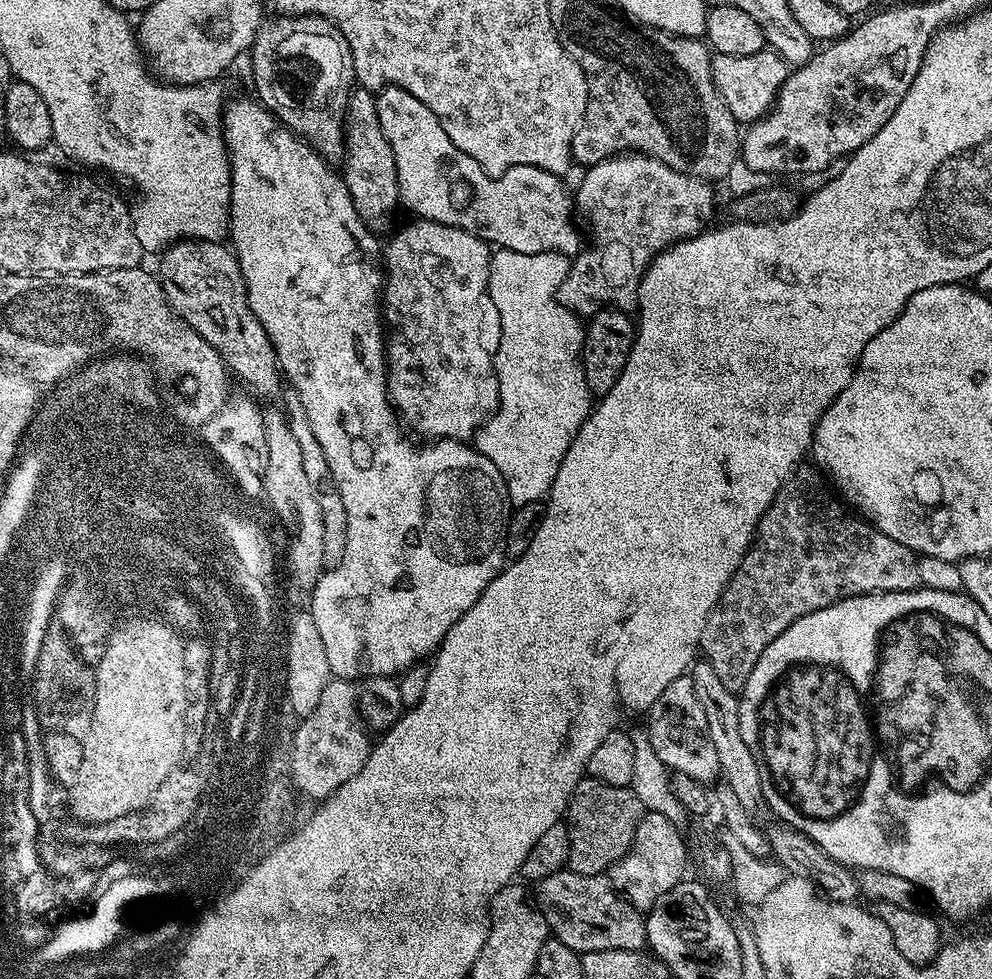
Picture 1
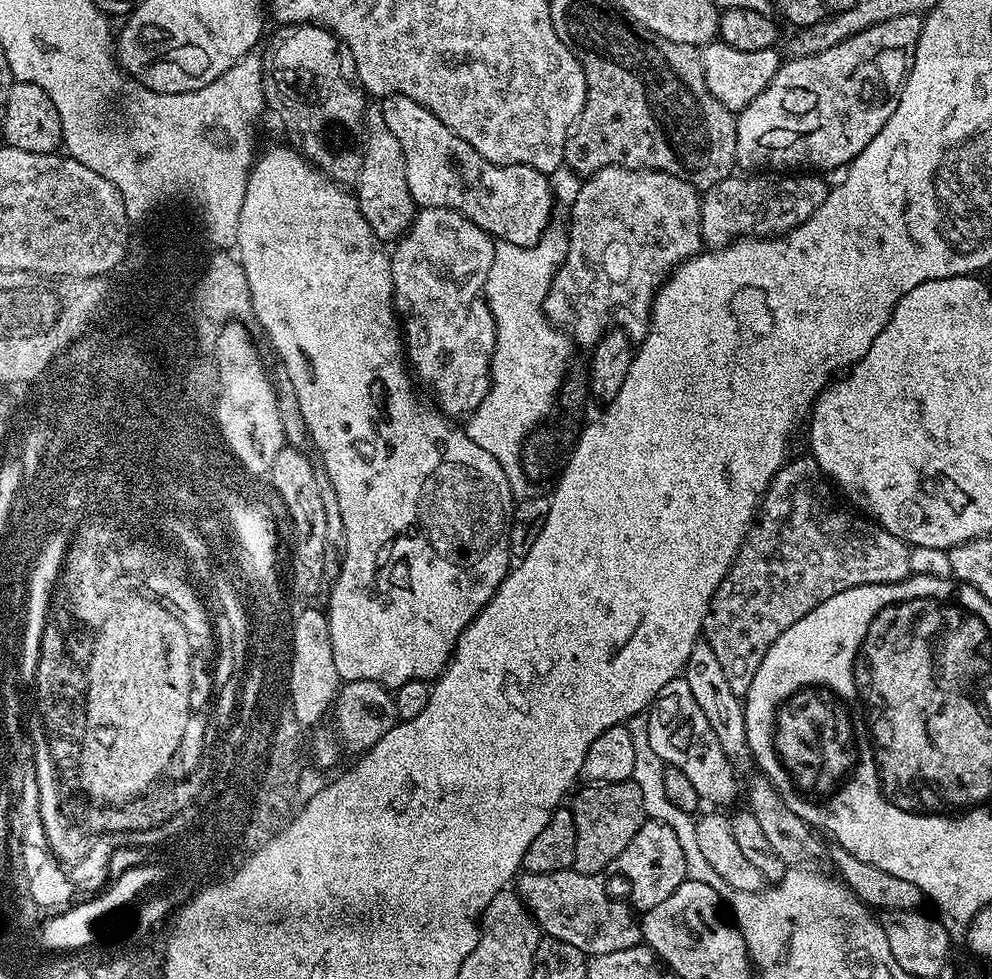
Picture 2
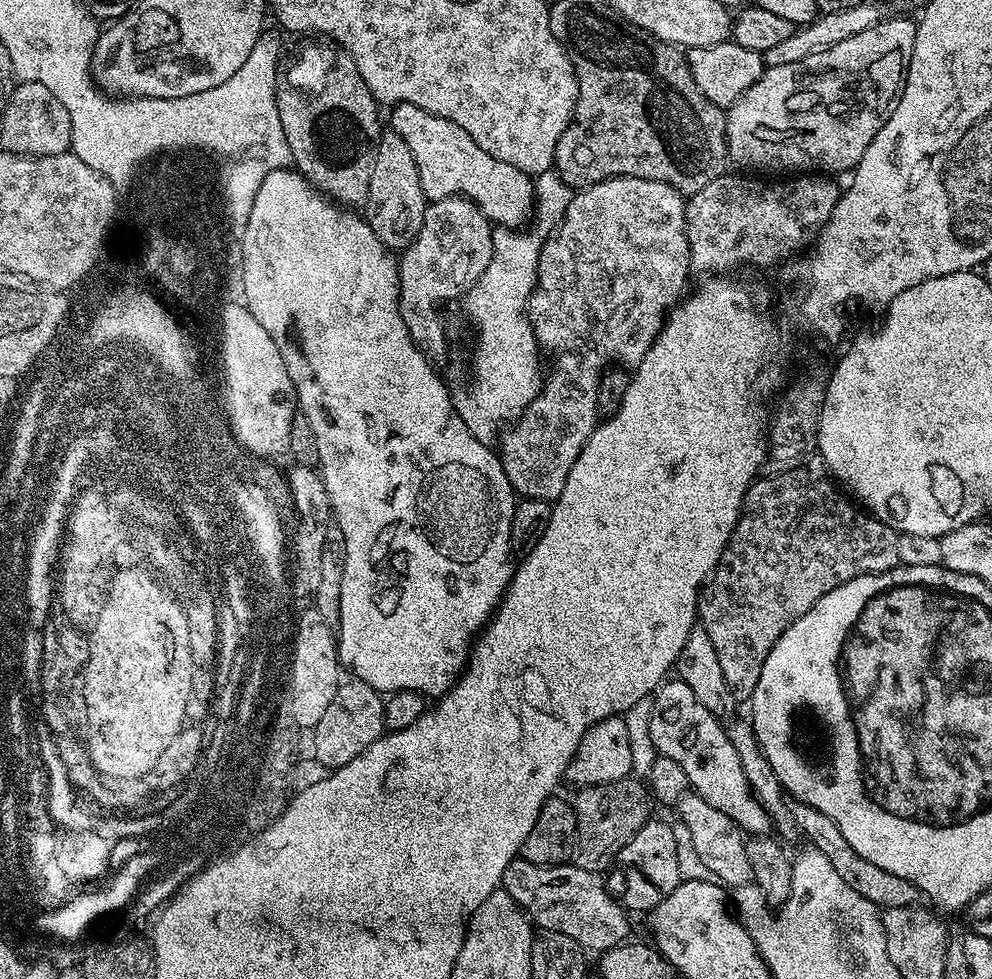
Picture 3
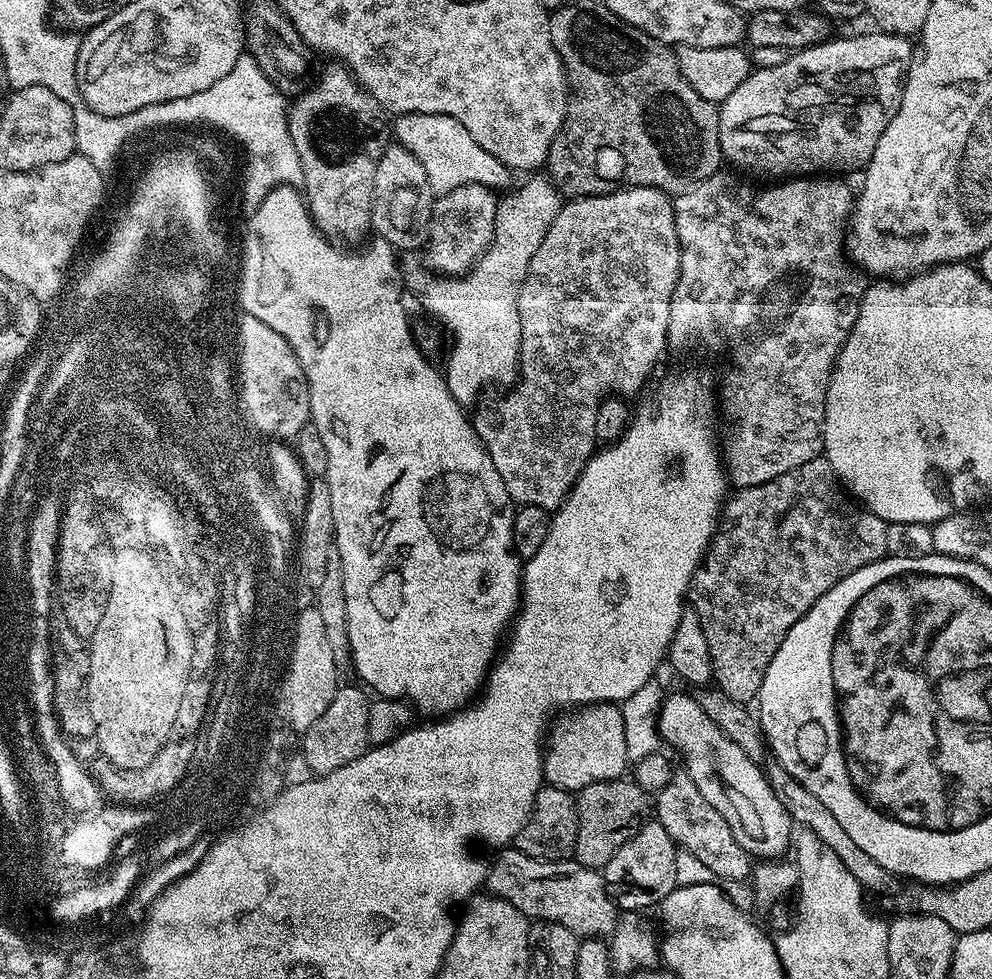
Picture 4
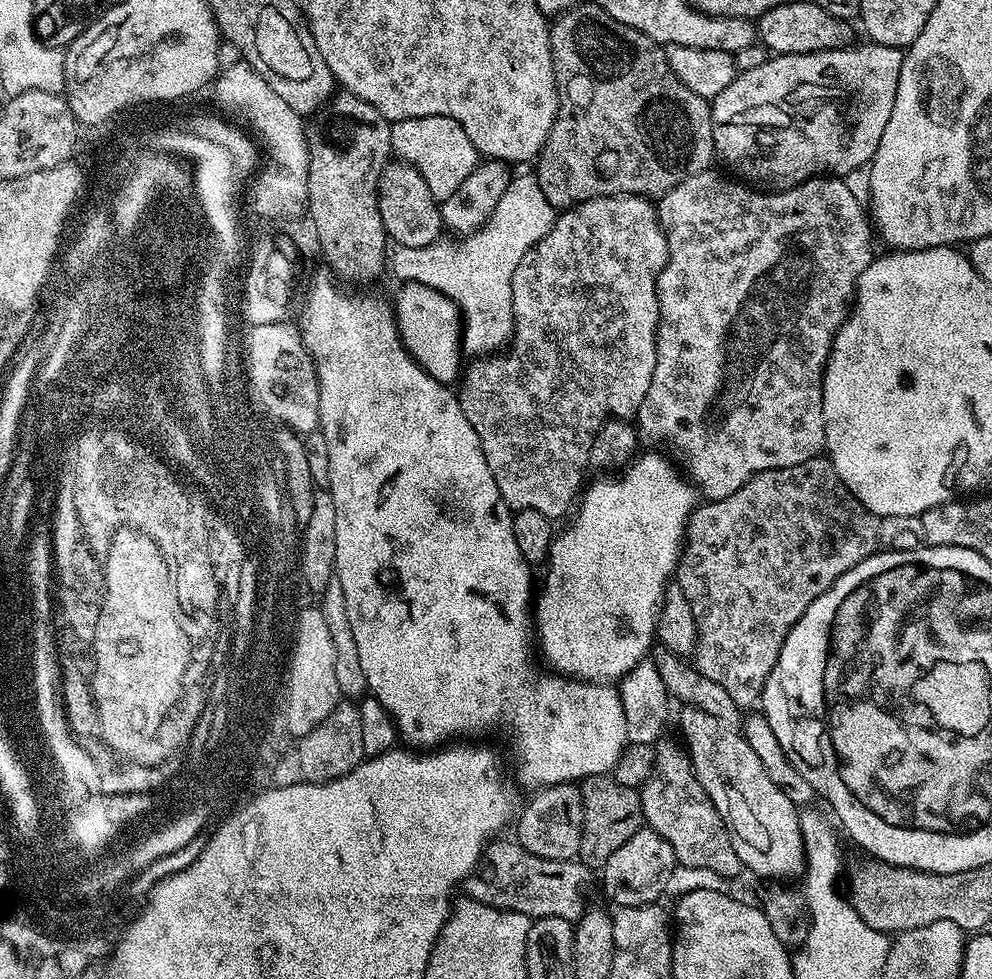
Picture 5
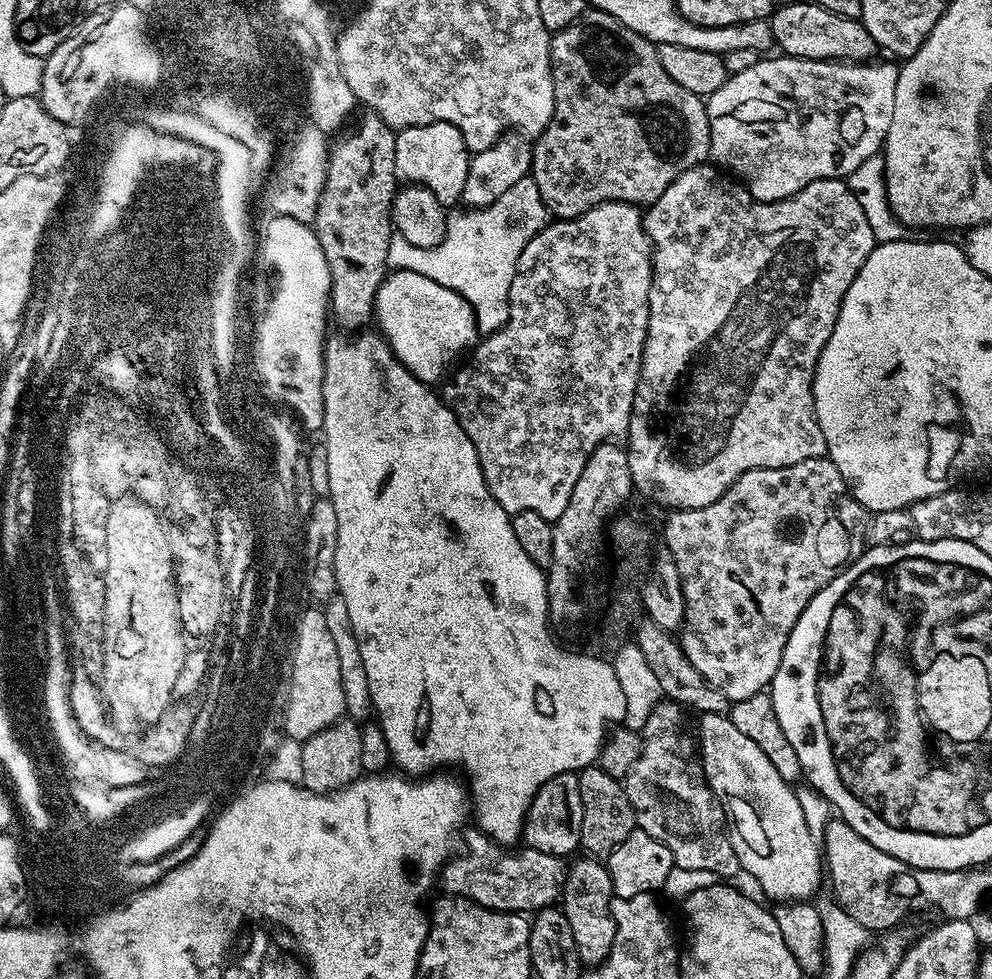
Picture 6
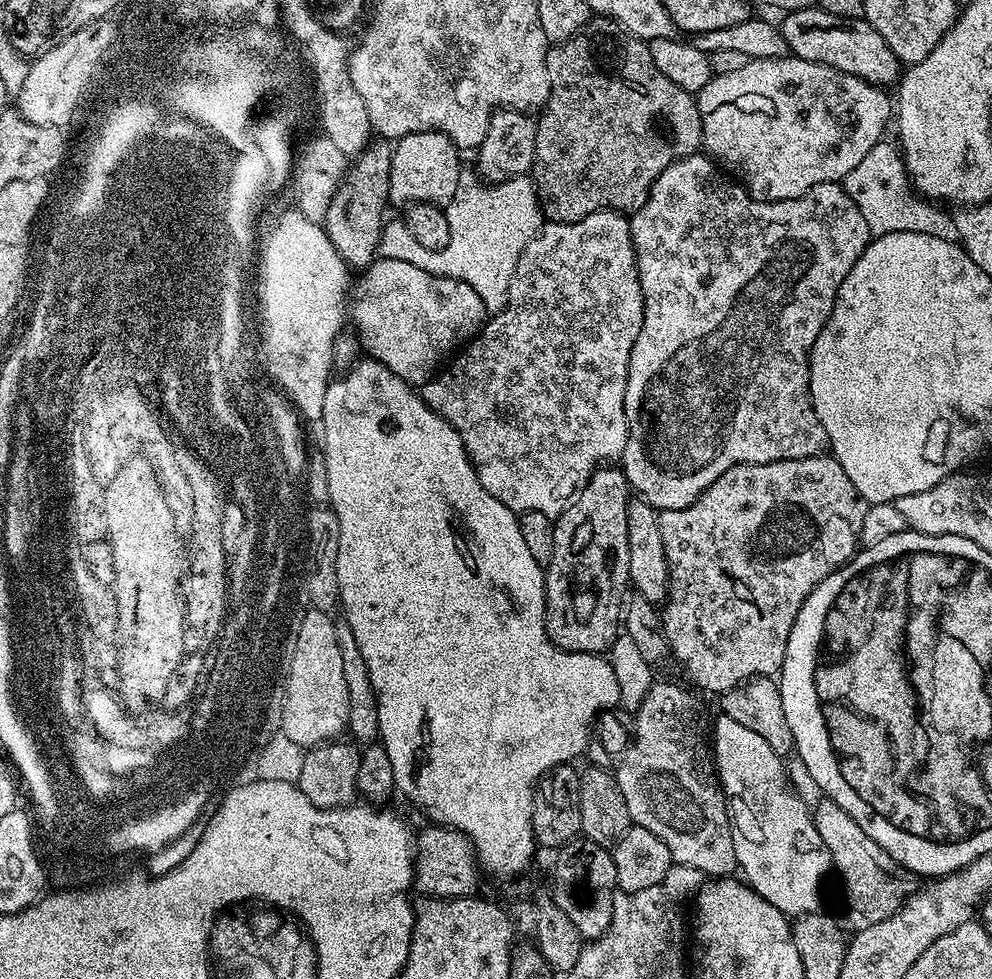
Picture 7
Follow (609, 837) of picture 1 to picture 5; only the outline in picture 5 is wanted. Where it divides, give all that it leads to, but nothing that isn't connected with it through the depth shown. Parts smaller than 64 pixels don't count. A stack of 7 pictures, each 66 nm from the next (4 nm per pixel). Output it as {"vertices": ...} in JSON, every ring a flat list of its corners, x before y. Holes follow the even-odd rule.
{"vertices":[[612,774,602,776,587,776,579,785,582,794,582,846,579,861,589,870,603,869,606,858,627,842,639,828,645,827,644,811,640,801,639,791,630,786,624,786,615,780]]}

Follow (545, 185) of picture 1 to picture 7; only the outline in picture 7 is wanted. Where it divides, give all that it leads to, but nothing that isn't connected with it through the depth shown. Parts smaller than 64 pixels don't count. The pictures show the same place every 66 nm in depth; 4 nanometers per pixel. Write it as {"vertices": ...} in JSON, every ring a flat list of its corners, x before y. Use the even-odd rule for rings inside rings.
{"vertices":[[419,132,406,134,395,141,390,162,388,199,393,205,438,204,447,205,460,185,461,149,446,134,441,132]]}

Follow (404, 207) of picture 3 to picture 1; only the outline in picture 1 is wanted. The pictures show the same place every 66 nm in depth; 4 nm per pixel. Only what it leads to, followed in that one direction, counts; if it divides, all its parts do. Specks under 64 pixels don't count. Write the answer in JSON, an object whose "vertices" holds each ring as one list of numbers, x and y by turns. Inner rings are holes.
{"vertices":[[353,87,352,96,348,100,348,113,344,119,344,139,346,151,342,161,344,185,350,190,350,198,354,202,354,210,358,210,358,218,374,234,381,234,392,224,392,215,401,207,398,190,398,170,394,166,394,150,390,150,390,142,386,142,386,134,382,134,382,122,378,122,378,106,375,95,367,88]]}

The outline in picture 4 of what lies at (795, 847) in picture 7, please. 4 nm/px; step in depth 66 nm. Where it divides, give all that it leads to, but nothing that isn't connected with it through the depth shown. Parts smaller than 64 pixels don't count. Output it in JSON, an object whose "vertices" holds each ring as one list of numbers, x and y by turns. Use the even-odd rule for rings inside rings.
{"vertices":[[676,692,673,696,665,695,659,717,659,729,661,741,667,746,669,744,684,759,683,771,687,772,694,786,702,790,702,798,706,798,706,802,710,802,710,806,714,806,714,810,718,810,718,814,726,818,736,836,738,846,742,846,742,850,748,853,749,857,780,858,785,855,783,852,787,848,789,851,794,840,794,825,782,802,778,802,765,771,750,758,746,758,746,753,743,752,742,746,738,746,738,742,730,742,730,738,726,738,724,731,712,721,710,714,706,714,706,710,698,706,695,695,687,696,684,692]]}

